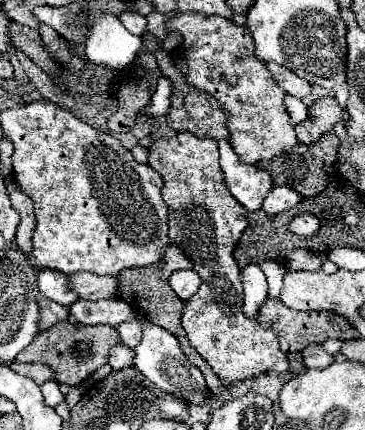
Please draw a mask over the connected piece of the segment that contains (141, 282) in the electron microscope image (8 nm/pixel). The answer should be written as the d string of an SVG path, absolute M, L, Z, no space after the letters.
M170 244L170 246L166 248L166 252L164 252L164 258L162 258L156 266L132 268L132 270L120 272L120 274L116 276L116 280L118 280L118 294L116 294L116 296L118 296L120 300L128 302L138 314L146 316L152 324L158 324L158 326L162 326L164 330L168 330L170 334L174 334L174 336L178 338L178 342L180 342L182 352L186 354L186 358L206 376L206 384L208 384L212 396L218 398L218 400L222 400L222 402L228 402L228 400L232 398L232 390L230 390L228 386L224 386L224 384L220 382L220 378L216 378L216 374L212 372L212 368L208 366L208 362L190 346L190 342L188 342L188 338L186 338L186 332L184 332L184 328L182 328L182 324L180 324L180 314L182 314L184 302L182 302L180 298L176 298L176 292L170 288L168 278L170 278L172 272L184 270L184 268L192 268L192 262L182 254L182 250L180 250L178 246Z

